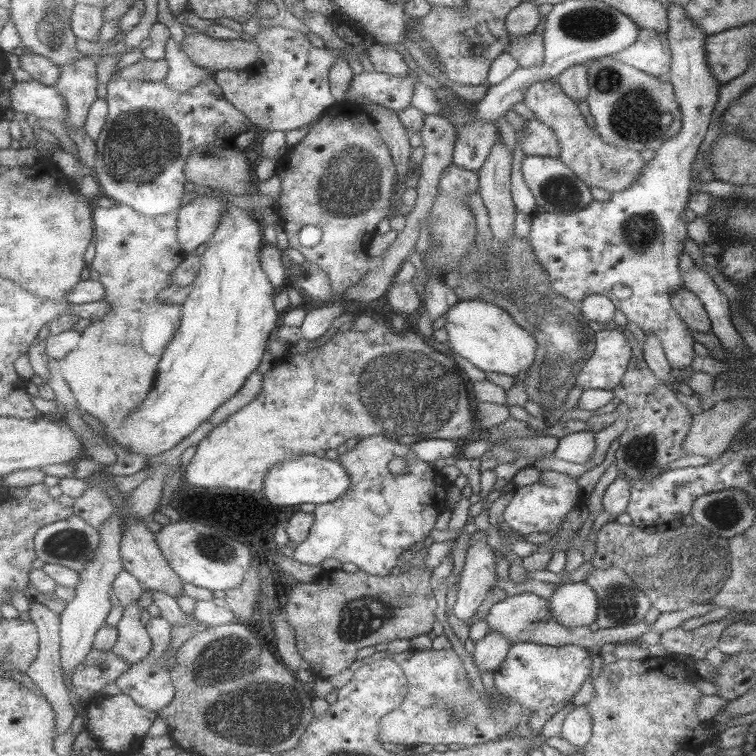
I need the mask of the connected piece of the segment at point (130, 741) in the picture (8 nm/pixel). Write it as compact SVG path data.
M126 693L90 698L85 705L85 711L89 715L87 729L95 736L100 748L114 755L130 752L130 748L136 748L140 740L144 741L148 736L150 728L156 724L160 715L159 712L146 708Z

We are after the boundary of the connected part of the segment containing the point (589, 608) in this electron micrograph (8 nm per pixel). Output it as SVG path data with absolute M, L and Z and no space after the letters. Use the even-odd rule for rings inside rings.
M582 581L558 586L549 600L554 616L568 628L589 626L599 614L595 589Z

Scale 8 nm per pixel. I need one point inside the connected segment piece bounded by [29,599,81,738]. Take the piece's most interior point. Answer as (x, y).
(47, 672)

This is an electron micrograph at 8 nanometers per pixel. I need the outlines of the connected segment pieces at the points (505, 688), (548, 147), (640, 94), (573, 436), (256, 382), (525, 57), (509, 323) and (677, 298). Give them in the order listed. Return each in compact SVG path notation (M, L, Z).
M536 642L514 643L512 650L495 673L495 686L509 700L519 702L531 712L551 708L564 700L570 700L586 682L590 674L590 652L580 645L568 644L560 647Z
M538 118L527 120L527 128L520 132L520 141L528 155L560 157L563 153L559 134Z
M612 56L596 58L589 64L589 94L586 96L596 130L608 144L641 152L650 148L657 151L665 140L676 136L681 129L681 110L673 93L673 84L666 78L652 76L626 63L620 63Z
M592 431L574 432L561 438L554 456L576 464L586 464L592 458L596 445L595 434Z
M259 371L253 372L244 388L240 390L240 393L236 394L236 397L232 398L228 403L225 403L216 412L216 415L208 421L212 421L215 424L215 428L220 427L227 418L240 413L242 408L247 408L248 404L252 404L254 400L259 399L264 387L265 374Z
M543 31L526 36L515 36L511 39L510 53L520 61L524 68L546 64L547 44Z
M464 300L445 315L449 345L476 367L487 372L518 376L538 361L539 339L519 324L507 309L484 300Z
M685 287L672 290L670 292L670 305L690 330L702 333L712 332L708 312L700 298L692 291Z

